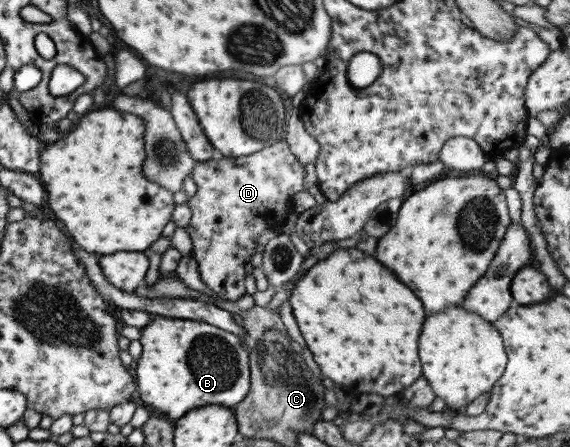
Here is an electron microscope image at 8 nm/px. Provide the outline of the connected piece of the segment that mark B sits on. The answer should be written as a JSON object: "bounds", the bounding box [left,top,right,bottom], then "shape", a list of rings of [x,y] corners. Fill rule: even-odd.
{"bounds":[131,314,249,420],"shape":[[[151,314],[149,317],[149,322],[146,327],[141,327],[139,329],[140,337],[139,341],[142,343],[142,355],[134,361],[131,367],[132,375],[134,376],[136,389],[136,400],[143,405],[150,405],[152,409],[160,411],[162,415],[171,420],[177,420],[182,417],[187,411],[194,409],[194,407],[202,407],[202,405],[224,405],[224,407],[230,407],[230,405],[236,405],[240,403],[245,398],[249,388],[249,363],[248,363],[248,348],[243,345],[244,342],[248,342],[248,335],[245,333],[245,337],[238,337],[237,335],[232,335],[223,329],[218,329],[204,323],[203,321],[192,321],[180,318],[169,318],[169,317],[158,317],[158,315]]]}

